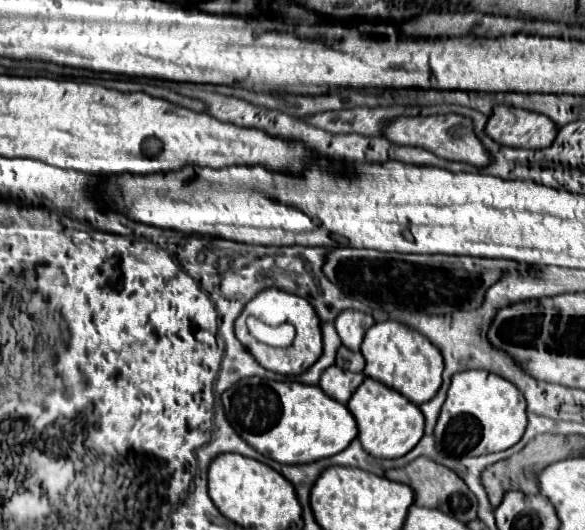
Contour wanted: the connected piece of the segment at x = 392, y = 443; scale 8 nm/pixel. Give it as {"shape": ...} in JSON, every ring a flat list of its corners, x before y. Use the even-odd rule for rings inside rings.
{"shape":[[365,376,363,384,355,390,351,400,347,402,347,408,357,420,359,440,363,448,375,458,401,458,411,452,423,438,425,416,419,406,369,376]]}

